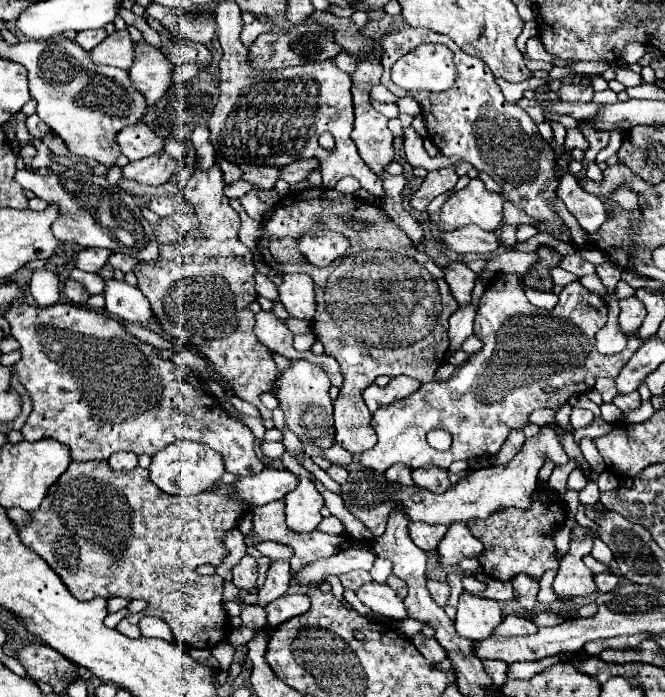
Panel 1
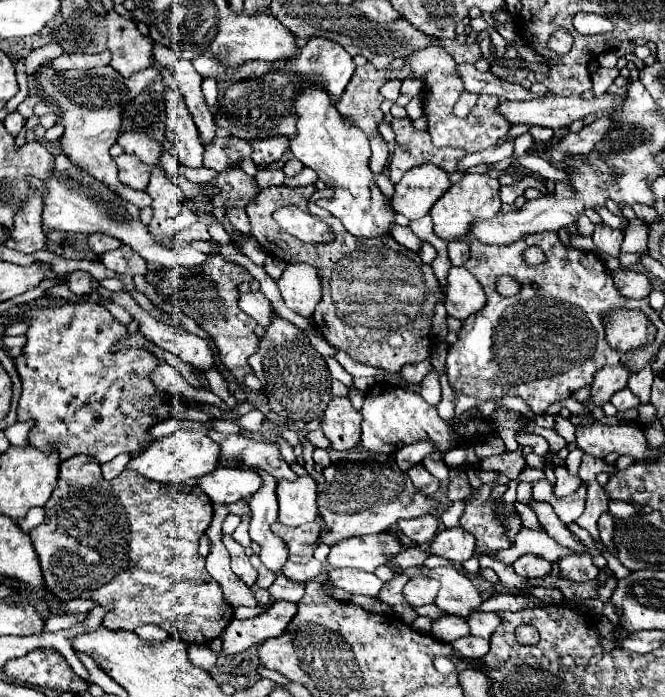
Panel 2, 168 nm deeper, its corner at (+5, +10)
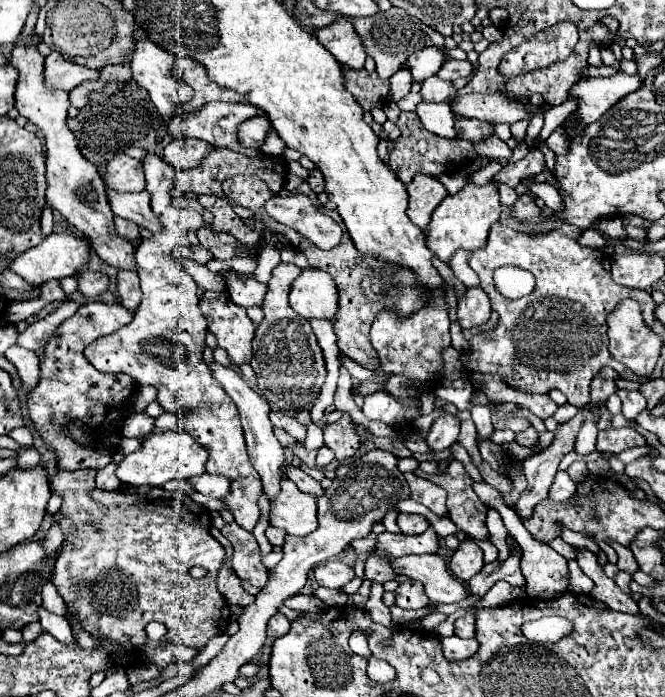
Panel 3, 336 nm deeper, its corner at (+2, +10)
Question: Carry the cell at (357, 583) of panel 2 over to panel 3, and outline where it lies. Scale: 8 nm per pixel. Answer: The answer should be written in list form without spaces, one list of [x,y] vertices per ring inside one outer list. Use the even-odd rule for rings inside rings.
[[[328,560],[314,568],[314,578],[318,580],[320,586],[342,588],[344,584],[348,584],[354,578],[354,570],[340,560]]]

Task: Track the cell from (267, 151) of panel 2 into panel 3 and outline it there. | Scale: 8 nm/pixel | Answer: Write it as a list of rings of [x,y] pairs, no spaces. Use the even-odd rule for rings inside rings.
[[[256,116],[244,120],[238,128],[238,142],[246,148],[260,148],[264,144],[264,136],[270,130],[270,122],[264,116]]]

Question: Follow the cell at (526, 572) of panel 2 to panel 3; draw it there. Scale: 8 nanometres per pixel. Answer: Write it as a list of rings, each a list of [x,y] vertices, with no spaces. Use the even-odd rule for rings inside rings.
[[[498,498],[492,502],[492,508],[496,508],[500,512],[510,536],[514,536],[516,542],[522,546],[522,574],[526,578],[526,586],[524,586],[526,594],[532,598],[554,598],[556,588],[558,588],[558,594],[564,594],[568,588],[568,560],[564,556],[560,556],[556,550],[552,550],[548,544],[534,540],[532,534],[524,528],[520,516],[512,508],[502,506],[502,502],[498,502]]]

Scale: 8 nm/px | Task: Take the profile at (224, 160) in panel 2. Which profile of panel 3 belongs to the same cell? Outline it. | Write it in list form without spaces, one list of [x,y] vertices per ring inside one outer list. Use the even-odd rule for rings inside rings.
[[[182,138],[182,140],[172,140],[164,150],[162,150],[162,158],[166,162],[170,162],[170,166],[174,166],[176,170],[182,168],[194,168],[204,156],[206,152],[210,152],[210,144],[202,142],[202,140],[194,140],[194,138]]]

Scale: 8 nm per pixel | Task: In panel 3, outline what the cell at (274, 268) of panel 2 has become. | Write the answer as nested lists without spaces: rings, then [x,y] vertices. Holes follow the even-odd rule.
[[[278,264],[268,282],[268,292],[264,298],[264,320],[256,326],[252,340],[252,360],[250,366],[256,372],[260,394],[270,402],[272,410],[310,410],[314,396],[326,380],[326,366],[322,350],[310,328],[310,322],[296,314],[288,304],[288,292],[292,282],[300,276],[302,268],[294,264]]]

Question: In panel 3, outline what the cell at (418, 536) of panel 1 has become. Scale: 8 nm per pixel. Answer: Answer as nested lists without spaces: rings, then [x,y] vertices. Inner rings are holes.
[[[400,512],[396,522],[398,522],[398,528],[402,530],[402,534],[422,534],[428,528],[428,522],[418,514]]]

